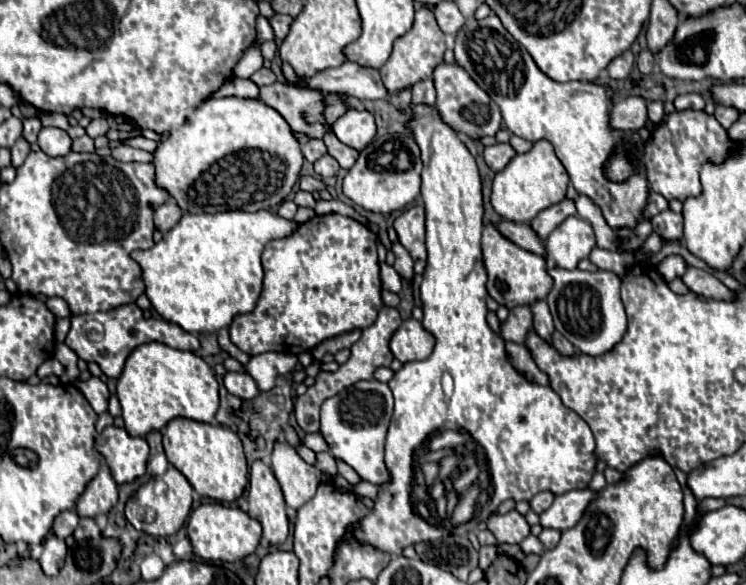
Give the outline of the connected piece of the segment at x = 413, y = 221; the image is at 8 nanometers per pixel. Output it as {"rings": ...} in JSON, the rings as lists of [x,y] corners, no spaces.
{"rings":[[[413,206],[395,220],[395,232],[399,242],[407,248],[413,260],[427,260],[425,248],[425,208]]]}

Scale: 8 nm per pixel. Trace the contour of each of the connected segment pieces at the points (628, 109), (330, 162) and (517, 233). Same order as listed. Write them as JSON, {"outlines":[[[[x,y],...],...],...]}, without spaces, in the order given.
{"outlines":[[[[629,96],[613,106],[609,112],[609,126],[613,130],[641,130],[647,120],[647,104],[643,98]]],[[[325,154],[323,158],[319,158],[319,160],[315,162],[315,172],[317,172],[319,176],[323,176],[323,178],[335,176],[335,174],[339,172],[339,164],[337,164],[335,158],[331,158],[329,154]]],[[[501,220],[495,224],[497,230],[507,238],[511,240],[513,244],[517,244],[519,248],[523,250],[529,250],[533,254],[541,254],[545,256],[545,248],[541,244],[541,240],[535,236],[535,232],[531,230],[529,224],[515,224],[515,222],[509,222],[509,220]]]]}

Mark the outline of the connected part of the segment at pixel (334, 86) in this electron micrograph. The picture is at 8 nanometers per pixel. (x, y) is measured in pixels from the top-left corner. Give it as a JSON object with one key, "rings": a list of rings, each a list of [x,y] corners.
{"rings":[[[345,62],[343,66],[325,70],[325,74],[317,74],[317,78],[307,78],[305,82],[321,92],[339,92],[371,100],[387,98],[379,72],[375,68],[365,68],[355,62]]]}

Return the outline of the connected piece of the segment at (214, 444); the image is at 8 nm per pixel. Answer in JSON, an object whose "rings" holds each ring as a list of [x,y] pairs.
{"rings":[[[173,418],[165,428],[163,448],[167,460],[189,480],[189,484],[201,496],[219,502],[233,502],[243,494],[249,482],[249,468],[245,462],[243,444],[239,436],[227,426],[195,422],[189,418]]]}

